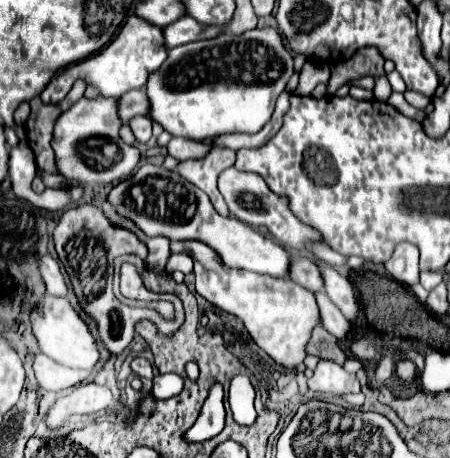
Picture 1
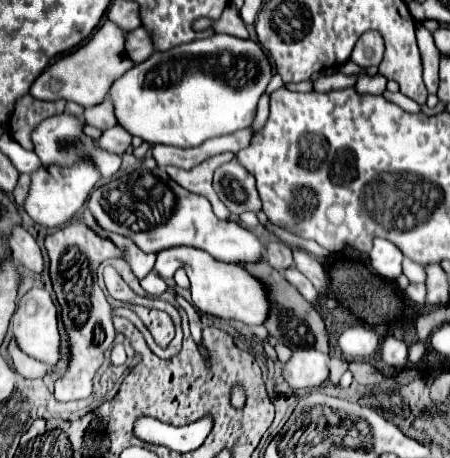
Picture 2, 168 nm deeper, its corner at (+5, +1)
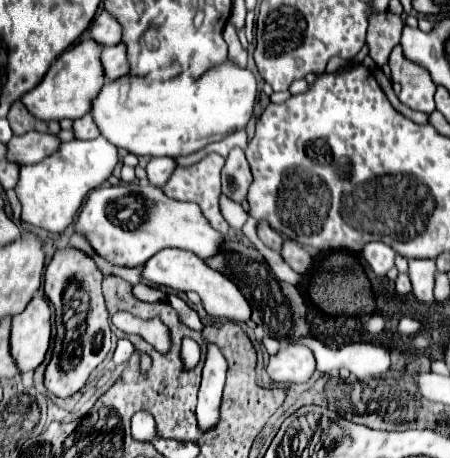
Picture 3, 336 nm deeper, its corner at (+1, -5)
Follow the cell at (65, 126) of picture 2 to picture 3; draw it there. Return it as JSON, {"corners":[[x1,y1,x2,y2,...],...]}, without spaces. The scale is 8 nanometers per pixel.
{"corners":[[27,132,23,136,13,136,9,140,7,158,17,164,37,164,43,158,51,156,55,150,59,150,59,146,61,140,55,134]]}

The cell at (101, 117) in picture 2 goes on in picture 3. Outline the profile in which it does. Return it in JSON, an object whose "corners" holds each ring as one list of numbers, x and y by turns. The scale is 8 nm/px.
{"corners":[[91,114,75,120,75,122,73,122,73,128,75,128,75,136,77,136,79,140,93,140,93,138,99,136,99,128,95,126]]}

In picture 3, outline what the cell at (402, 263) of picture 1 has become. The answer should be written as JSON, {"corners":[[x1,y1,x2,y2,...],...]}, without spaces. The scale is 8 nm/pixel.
{"corners":[[369,242,361,254,377,276,387,276,395,266,395,250,383,242]]}

